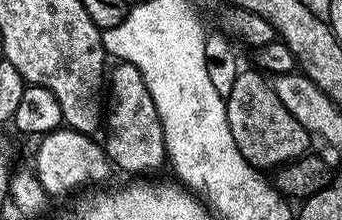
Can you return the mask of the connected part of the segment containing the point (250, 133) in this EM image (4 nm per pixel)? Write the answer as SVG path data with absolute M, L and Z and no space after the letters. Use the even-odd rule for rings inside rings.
M239 71L232 92L225 99L228 126L232 126L232 138L236 138L240 154L244 154L251 166L259 170L277 170L289 160L307 155L309 148L306 147L312 143L312 137L300 122L296 122L296 118L282 114L284 102L276 98L273 83L261 71L253 71ZM262 112L276 112L278 116L262 120Z

